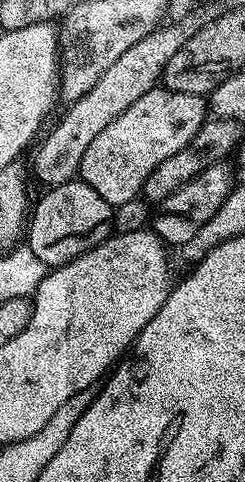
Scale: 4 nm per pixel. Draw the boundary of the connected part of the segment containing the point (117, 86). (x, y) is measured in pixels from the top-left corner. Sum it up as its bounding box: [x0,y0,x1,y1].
[34,16,205,186]

